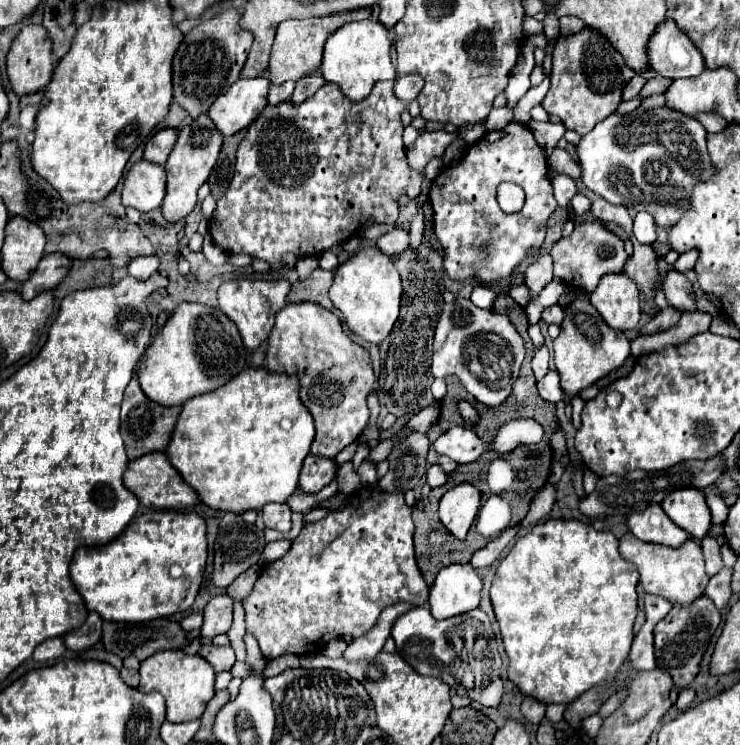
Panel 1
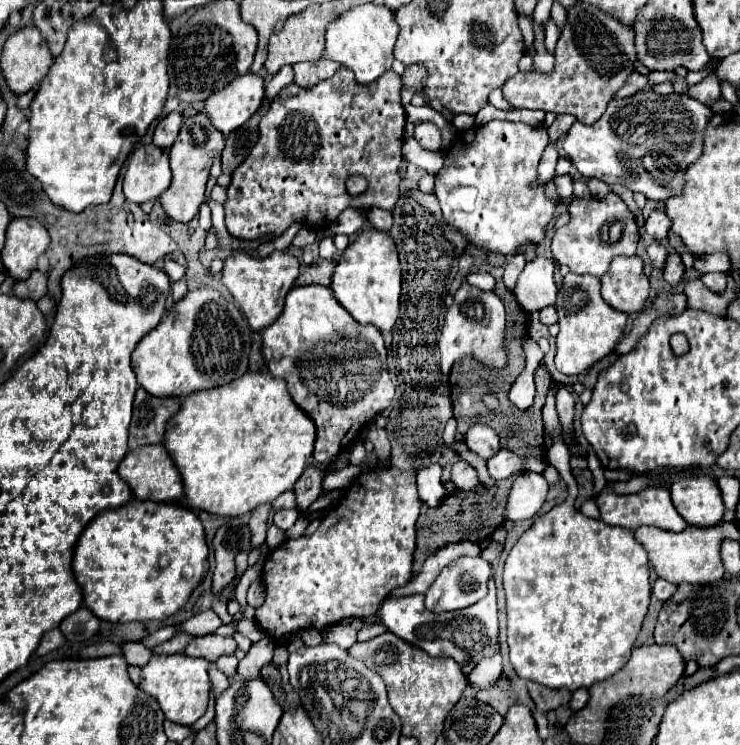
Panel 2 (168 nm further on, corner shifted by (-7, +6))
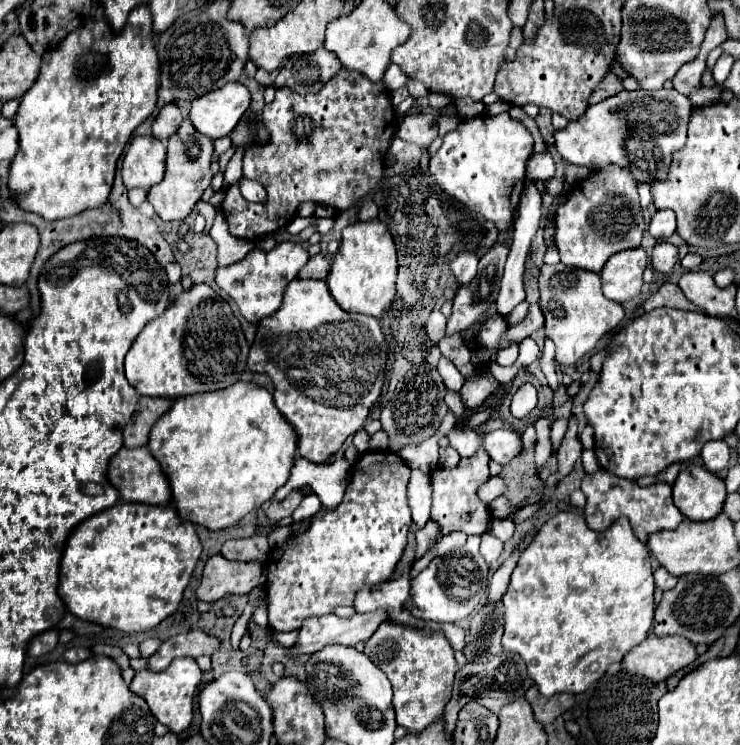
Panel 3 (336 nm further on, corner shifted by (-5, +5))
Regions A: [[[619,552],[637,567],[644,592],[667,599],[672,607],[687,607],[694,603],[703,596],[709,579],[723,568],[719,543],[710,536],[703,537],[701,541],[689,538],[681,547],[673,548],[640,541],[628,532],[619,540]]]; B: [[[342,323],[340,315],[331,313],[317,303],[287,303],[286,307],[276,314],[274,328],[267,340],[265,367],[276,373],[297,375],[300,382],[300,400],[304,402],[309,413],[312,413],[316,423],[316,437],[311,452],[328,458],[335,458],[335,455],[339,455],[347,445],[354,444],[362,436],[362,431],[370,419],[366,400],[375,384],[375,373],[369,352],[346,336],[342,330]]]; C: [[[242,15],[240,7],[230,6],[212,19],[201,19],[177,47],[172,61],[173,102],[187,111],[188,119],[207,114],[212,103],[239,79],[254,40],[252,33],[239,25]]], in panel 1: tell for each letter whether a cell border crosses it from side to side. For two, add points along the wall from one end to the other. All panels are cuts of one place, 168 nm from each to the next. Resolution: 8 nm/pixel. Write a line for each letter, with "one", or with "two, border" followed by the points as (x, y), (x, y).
A: two, border (700, 541), (704, 559), (704, 570), (710, 577)
B: one
C: one

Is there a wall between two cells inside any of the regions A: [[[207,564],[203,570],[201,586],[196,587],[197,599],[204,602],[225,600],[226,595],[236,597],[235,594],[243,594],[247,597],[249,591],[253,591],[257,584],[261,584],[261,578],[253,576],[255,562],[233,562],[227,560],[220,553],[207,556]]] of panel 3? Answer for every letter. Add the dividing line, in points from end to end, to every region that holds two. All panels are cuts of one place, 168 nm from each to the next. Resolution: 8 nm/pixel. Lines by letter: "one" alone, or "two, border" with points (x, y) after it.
A: one

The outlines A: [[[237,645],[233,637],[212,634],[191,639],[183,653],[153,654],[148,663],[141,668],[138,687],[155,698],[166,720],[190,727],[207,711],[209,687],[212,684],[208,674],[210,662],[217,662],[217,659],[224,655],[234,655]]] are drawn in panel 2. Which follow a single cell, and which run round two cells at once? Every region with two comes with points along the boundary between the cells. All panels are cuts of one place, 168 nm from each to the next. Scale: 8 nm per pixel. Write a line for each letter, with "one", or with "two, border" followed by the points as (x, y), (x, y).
A: two, border (181, 654), (199, 656), (209, 662)

